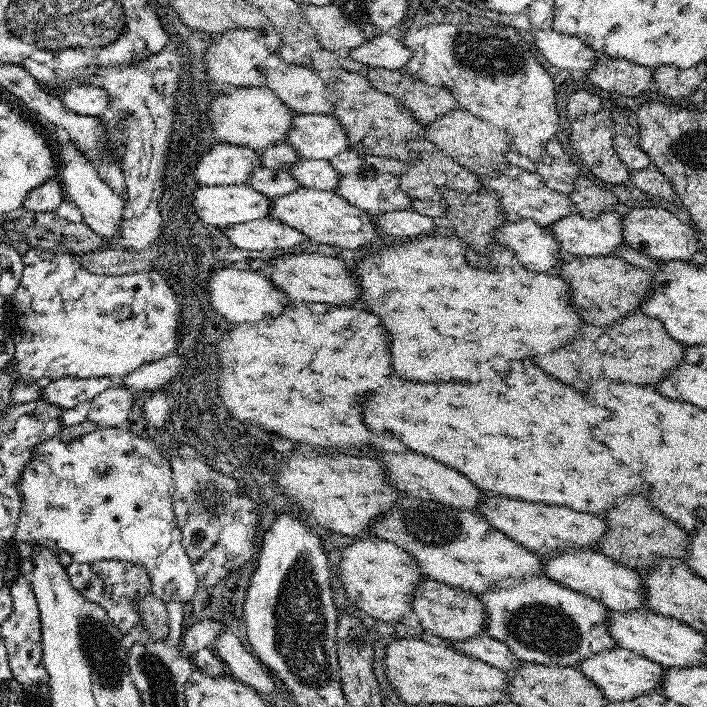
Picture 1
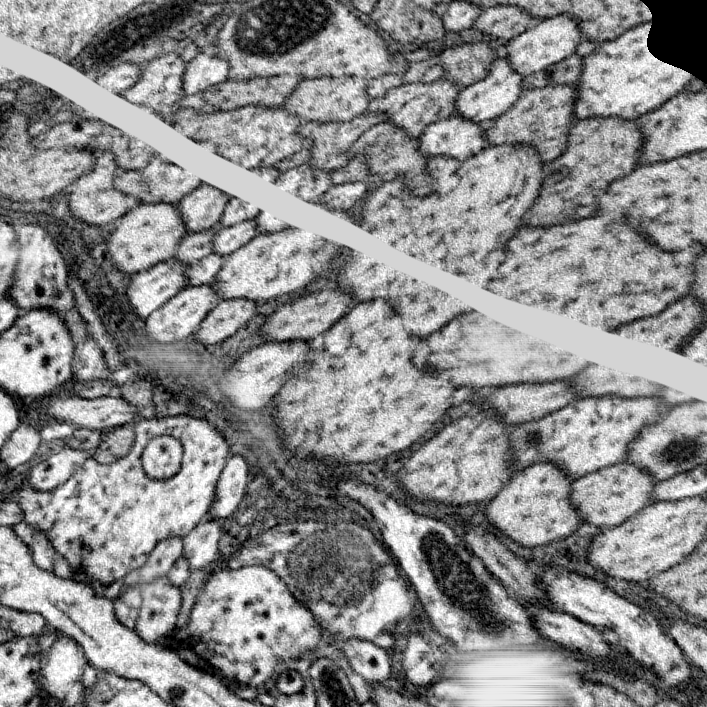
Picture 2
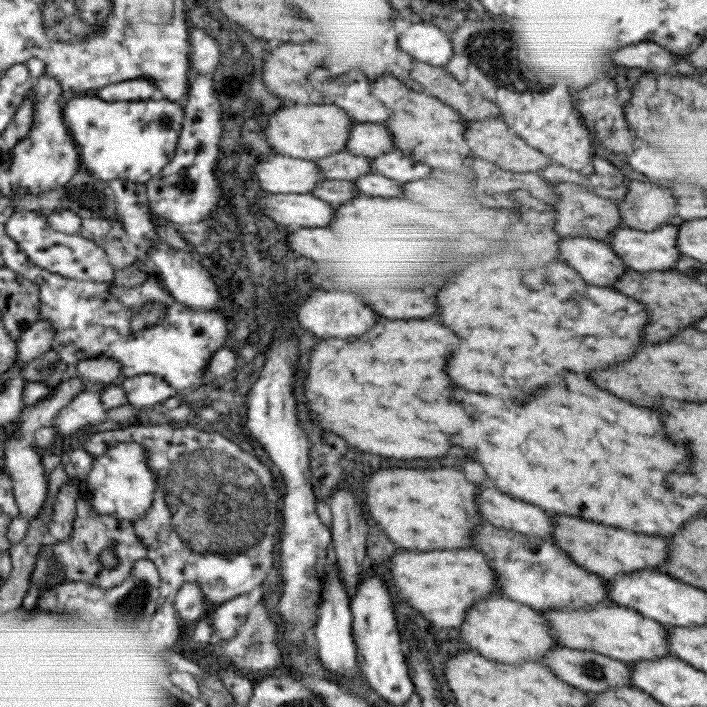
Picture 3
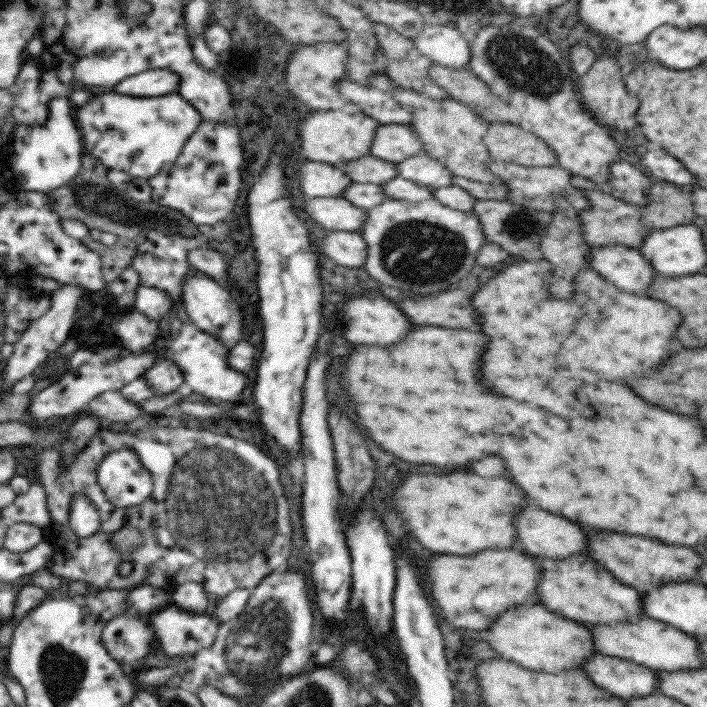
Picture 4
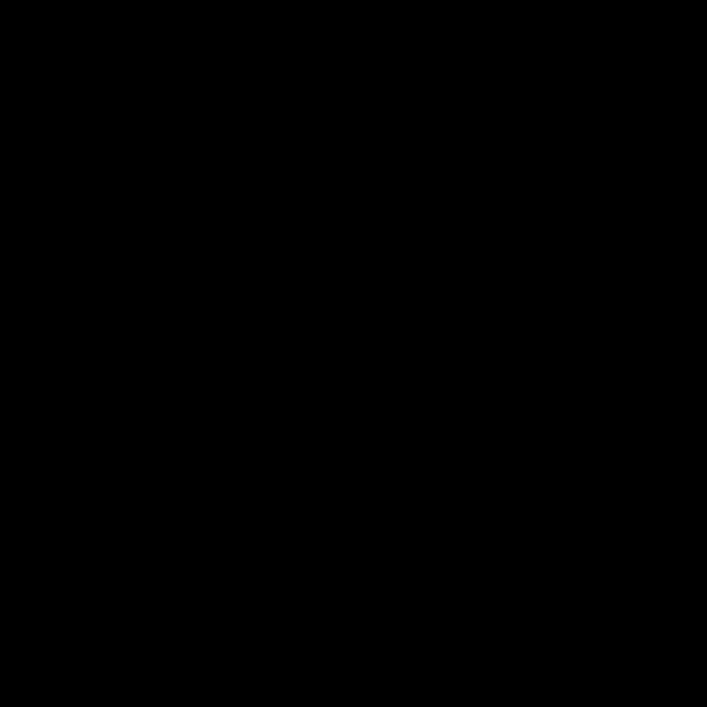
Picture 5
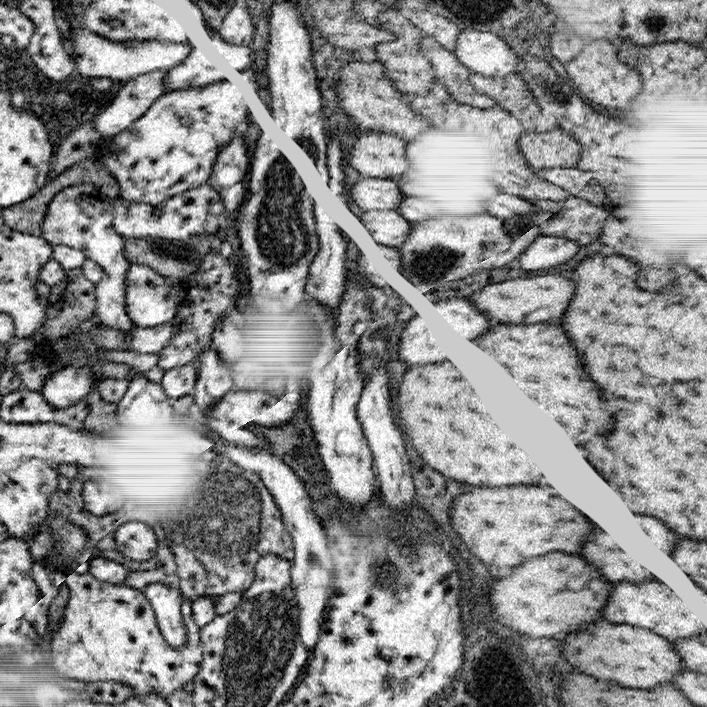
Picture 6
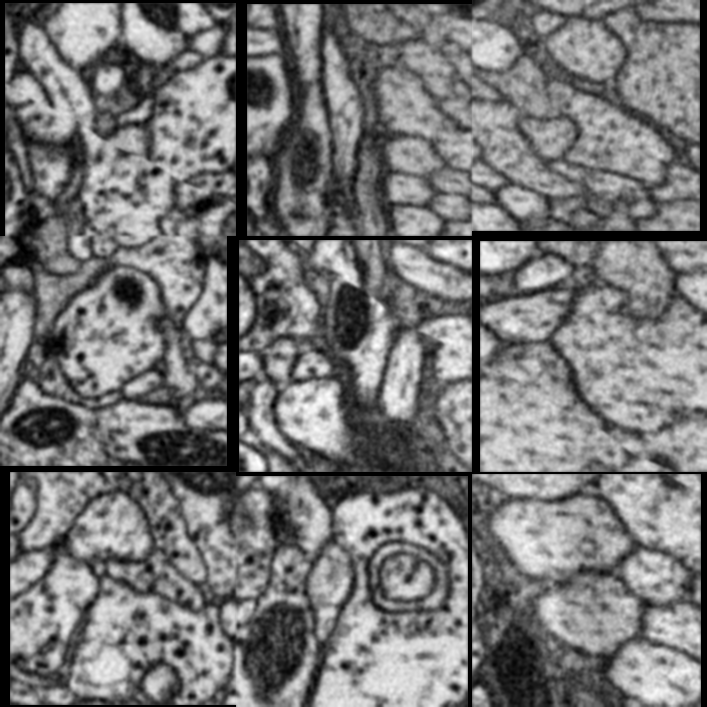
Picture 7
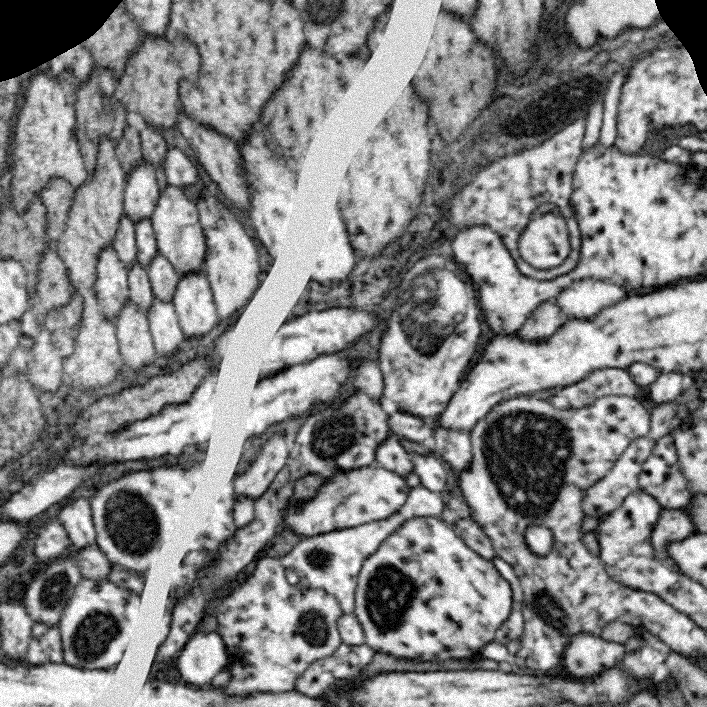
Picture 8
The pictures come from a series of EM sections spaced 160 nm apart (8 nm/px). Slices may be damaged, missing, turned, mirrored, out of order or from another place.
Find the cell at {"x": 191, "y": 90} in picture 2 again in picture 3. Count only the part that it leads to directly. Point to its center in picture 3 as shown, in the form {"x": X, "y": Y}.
{"x": 428, "y": 44}

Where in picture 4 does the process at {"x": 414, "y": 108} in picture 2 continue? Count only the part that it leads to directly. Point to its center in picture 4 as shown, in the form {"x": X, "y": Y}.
{"x": 607, "y": 222}

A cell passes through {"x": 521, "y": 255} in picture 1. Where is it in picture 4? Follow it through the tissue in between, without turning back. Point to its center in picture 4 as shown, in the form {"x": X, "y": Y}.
{"x": 626, "y": 267}

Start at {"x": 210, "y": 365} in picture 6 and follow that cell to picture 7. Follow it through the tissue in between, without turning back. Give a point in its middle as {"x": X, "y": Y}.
{"x": 261, "y": 419}

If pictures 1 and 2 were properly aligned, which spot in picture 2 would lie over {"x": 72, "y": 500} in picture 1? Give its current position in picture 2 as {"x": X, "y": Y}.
{"x": 223, "y": 658}

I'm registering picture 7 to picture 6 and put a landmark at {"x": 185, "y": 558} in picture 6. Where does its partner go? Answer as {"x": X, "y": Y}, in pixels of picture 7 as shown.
{"x": 212, "y": 558}

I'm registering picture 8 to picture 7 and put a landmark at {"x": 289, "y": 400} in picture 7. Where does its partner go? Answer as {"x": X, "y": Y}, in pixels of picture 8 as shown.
{"x": 419, "y": 417}

